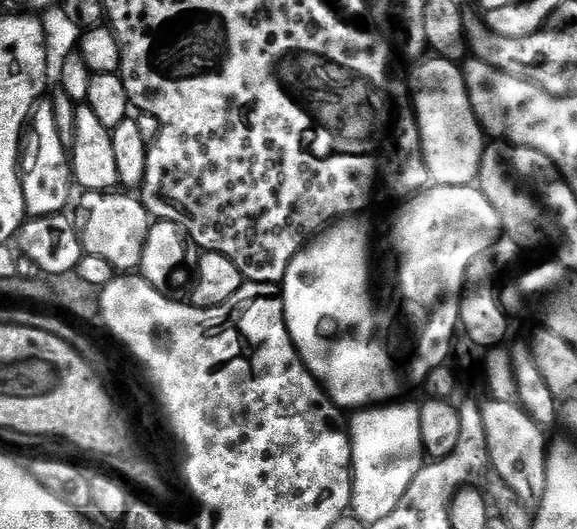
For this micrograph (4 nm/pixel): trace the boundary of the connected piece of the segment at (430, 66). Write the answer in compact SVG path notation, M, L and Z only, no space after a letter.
M430 58L417 65L420 65L415 71L419 95L416 93L413 101L427 176L434 186L472 186L480 175L487 137L473 113L462 68L454 60Z

